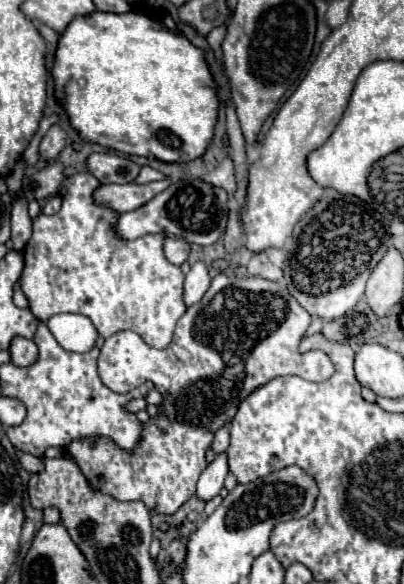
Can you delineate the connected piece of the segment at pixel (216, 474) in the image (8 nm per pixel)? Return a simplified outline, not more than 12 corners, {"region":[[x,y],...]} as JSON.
{"region":[[226,453],[216,455],[202,471],[196,497],[210,501],[228,473]]}

